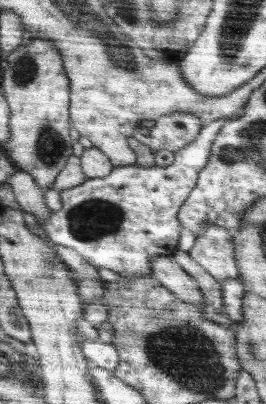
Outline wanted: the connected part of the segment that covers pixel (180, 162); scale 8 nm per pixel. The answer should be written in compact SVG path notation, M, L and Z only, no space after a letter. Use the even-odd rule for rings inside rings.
M242 110L229 118L211 121L205 125L193 142L175 153L174 161L169 166L161 167L156 164L145 168L142 165L131 164L113 167L107 176L85 179L79 186L60 191L61 208L54 212L47 222L41 223L41 228L47 232L53 243L75 250L95 268L108 268L121 277L153 276L151 262L161 256L172 257L177 250L181 232L179 213L182 204L197 186L198 176L209 162L218 132L222 130L224 124L241 117Z

